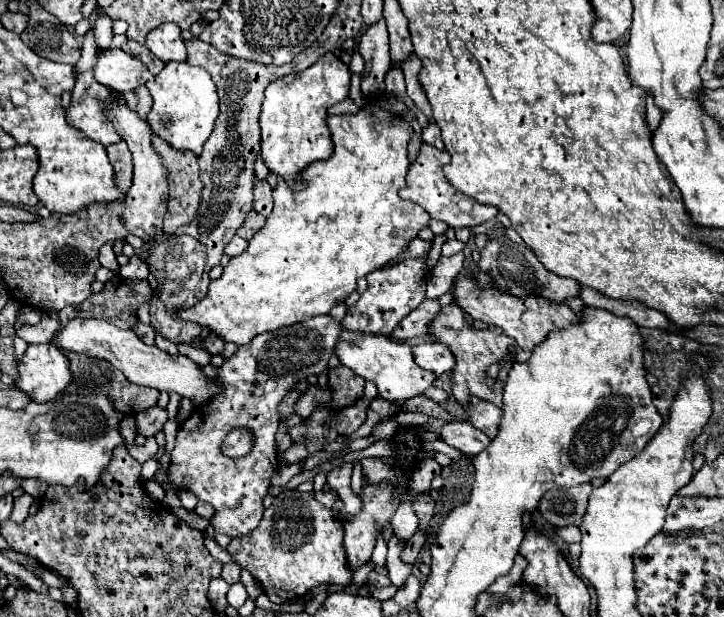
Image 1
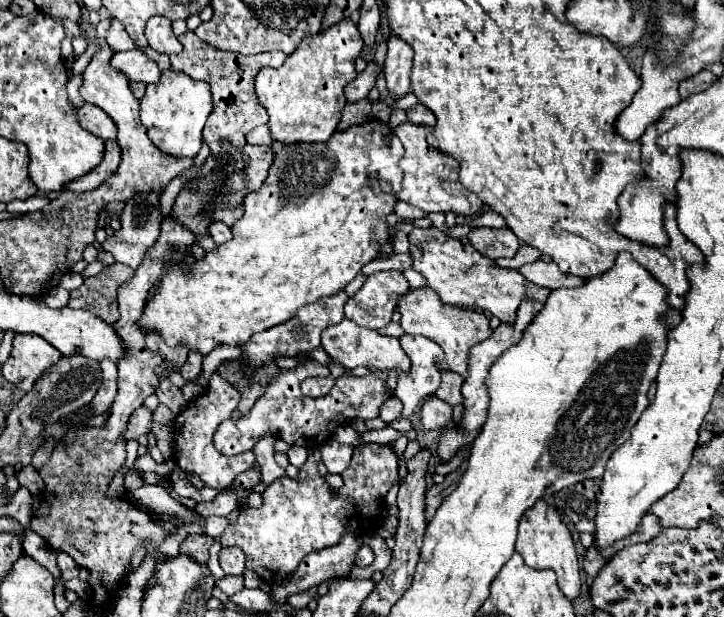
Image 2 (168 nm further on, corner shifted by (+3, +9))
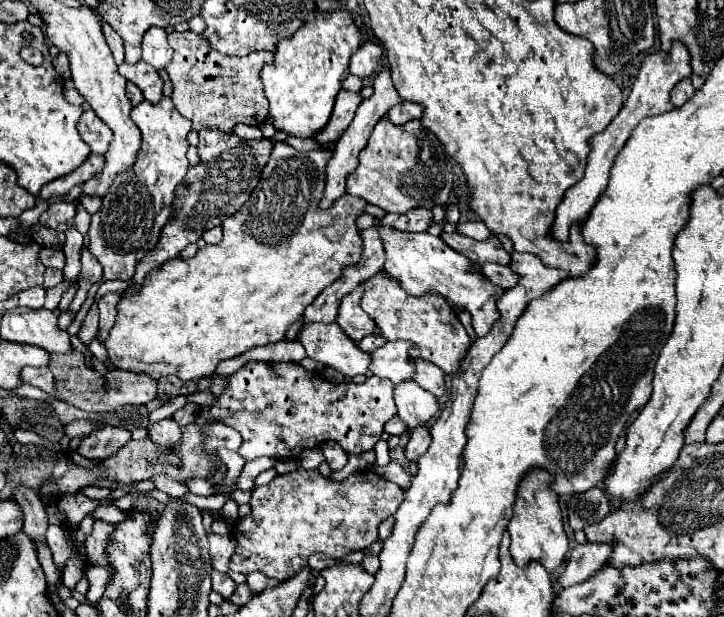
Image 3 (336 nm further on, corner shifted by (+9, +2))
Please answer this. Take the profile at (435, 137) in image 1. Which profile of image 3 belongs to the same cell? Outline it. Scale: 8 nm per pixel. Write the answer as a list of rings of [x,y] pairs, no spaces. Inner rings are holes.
[[[402,101],[398,103],[398,107],[390,109],[388,111],[388,119],[394,123],[394,125],[402,125],[410,119],[420,119],[422,117],[422,107],[418,103],[412,103],[412,101]]]

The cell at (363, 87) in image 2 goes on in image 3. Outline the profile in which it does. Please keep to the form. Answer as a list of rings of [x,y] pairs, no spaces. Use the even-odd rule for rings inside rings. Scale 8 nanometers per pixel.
[[[340,91],[330,115],[330,121],[326,123],[326,127],[322,131],[318,131],[318,135],[312,135],[312,139],[320,145],[320,147],[328,147],[330,143],[336,143],[342,133],[348,129],[348,125],[354,119],[354,113],[358,109],[358,105],[362,103],[360,93],[352,93],[352,91]]]

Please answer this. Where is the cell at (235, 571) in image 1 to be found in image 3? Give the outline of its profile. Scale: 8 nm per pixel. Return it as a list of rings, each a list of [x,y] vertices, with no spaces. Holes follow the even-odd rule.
[[[210,535],[208,541],[210,541],[212,567],[222,573],[228,573],[228,563],[230,563],[230,557],[236,549],[234,537],[232,535]]]

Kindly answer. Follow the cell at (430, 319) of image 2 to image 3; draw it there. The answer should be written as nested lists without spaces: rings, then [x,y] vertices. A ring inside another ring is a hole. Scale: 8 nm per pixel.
[[[378,271],[374,277],[366,279],[362,287],[364,293],[360,305],[374,319],[380,335],[386,341],[394,341],[394,339],[410,341],[414,345],[410,349],[412,357],[430,361],[446,373],[458,371],[460,361],[468,351],[470,337],[462,327],[462,323],[456,319],[446,299],[442,299],[442,295],[438,293],[426,293],[422,297],[406,295],[406,291],[402,291],[402,287],[398,287],[398,283],[394,283],[394,279],[390,279],[390,275],[386,275],[384,271]]]

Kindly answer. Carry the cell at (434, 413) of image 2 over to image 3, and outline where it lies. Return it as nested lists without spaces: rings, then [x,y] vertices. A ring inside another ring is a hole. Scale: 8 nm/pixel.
[[[410,379],[394,387],[394,403],[398,407],[400,419],[408,427],[416,427],[420,421],[430,421],[438,413],[438,401],[428,391],[422,391]]]

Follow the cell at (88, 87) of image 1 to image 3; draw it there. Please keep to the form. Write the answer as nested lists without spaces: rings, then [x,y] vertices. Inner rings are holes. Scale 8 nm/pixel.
[[[84,111],[78,125],[76,125],[82,141],[92,149],[92,153],[104,155],[108,151],[108,145],[112,141],[112,131],[110,127],[104,125],[104,121],[92,111]]]

